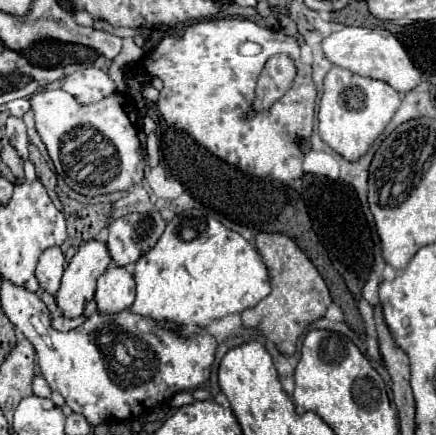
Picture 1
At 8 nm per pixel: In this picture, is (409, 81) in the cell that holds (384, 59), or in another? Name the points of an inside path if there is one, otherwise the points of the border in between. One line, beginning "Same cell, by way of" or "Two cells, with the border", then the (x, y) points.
Same cell, by way of (395, 70)

